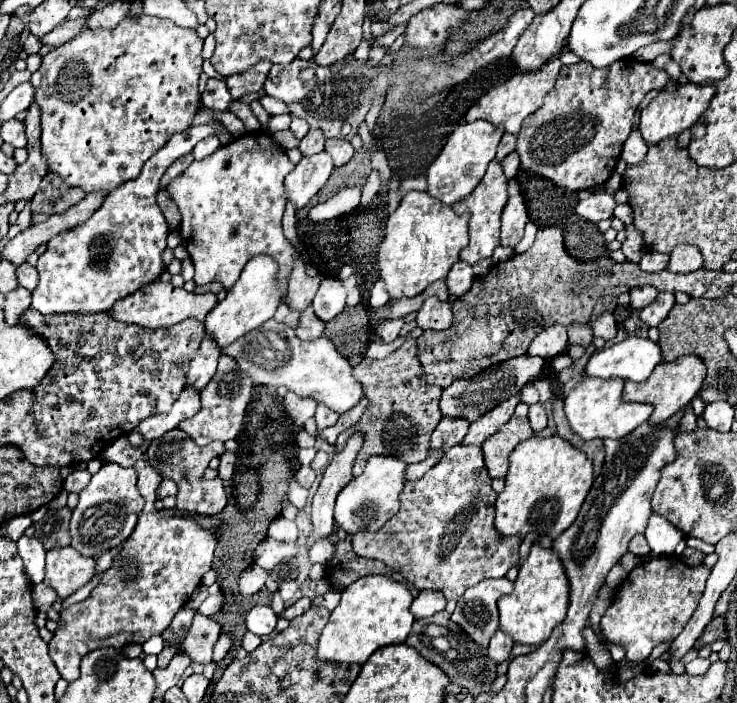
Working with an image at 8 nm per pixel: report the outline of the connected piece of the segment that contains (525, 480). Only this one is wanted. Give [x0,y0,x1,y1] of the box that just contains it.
[496,437,594,539]

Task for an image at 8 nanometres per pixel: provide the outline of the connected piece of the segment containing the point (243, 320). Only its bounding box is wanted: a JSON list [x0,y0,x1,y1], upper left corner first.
[204,255,280,349]

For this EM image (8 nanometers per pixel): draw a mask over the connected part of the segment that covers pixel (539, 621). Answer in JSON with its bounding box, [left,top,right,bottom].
[500,545,568,647]

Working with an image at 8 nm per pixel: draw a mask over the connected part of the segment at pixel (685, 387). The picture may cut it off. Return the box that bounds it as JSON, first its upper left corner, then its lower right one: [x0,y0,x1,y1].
[622,355,706,425]

